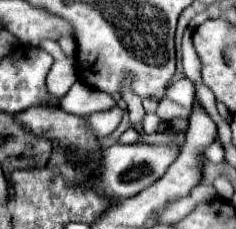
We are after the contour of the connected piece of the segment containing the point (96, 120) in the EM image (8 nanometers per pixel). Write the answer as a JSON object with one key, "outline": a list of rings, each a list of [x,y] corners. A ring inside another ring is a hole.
{"outline":[[[113,108],[109,112],[95,112],[91,116],[85,116],[85,122],[91,124],[91,130],[95,130],[99,136],[107,136],[109,132],[113,132],[121,122],[123,111],[120,108]]]}

